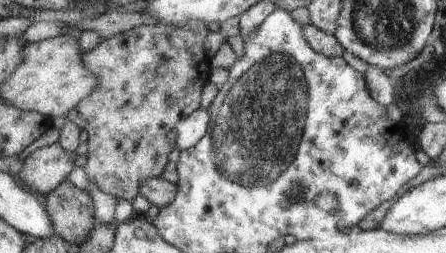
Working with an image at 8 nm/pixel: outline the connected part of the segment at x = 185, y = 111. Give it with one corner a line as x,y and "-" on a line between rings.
188,21
186,25
182,27
170,27
170,25
139,25
133,27
128,31
124,31
118,35
112,35
100,41
100,43
84,54
84,65
100,79
100,85
96,87
96,91
90,95
90,97
82,99
72,111
69,111
65,119
74,121
76,125
81,129
85,129
88,133
88,151
87,151
87,168
88,177
92,183
98,183
100,185
100,191
113,195
114,197
121,197
126,201
131,201
138,195
138,187
148,178
160,176
164,165
166,165
168,159
168,152
173,149
175,145
174,139
178,136
178,125
183,119
186,119
188,115
192,114
192,111
198,107
198,95
200,95
200,89
206,81
204,77
204,71
208,71
208,61
204,57
204,51
202,51
202,41
205,41
206,37
206,23
202,21

